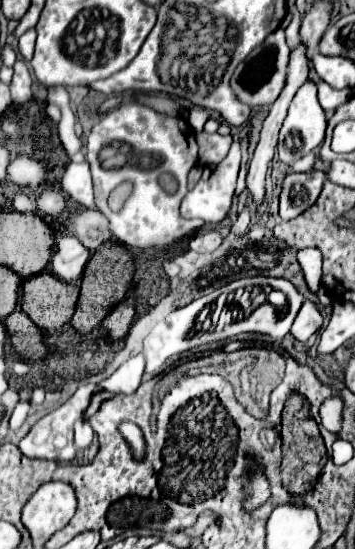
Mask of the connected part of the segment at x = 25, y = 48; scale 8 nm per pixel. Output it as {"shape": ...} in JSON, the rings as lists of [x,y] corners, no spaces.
{"shape":[[[27,30],[25,36],[19,38],[19,52],[25,62],[33,58],[33,50],[35,50],[35,30]]]}

